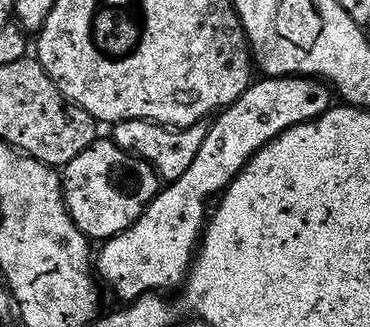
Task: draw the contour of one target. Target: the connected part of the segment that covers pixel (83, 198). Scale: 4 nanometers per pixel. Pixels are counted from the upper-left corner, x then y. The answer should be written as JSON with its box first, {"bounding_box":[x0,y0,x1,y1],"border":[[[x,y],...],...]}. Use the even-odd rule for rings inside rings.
{"bounding_box":[61,139,161,239],"border":[[[97,139],[61,169],[67,213],[88,239],[106,239],[125,231],[145,211],[161,188],[155,168],[134,153],[126,153],[110,139]]]}

